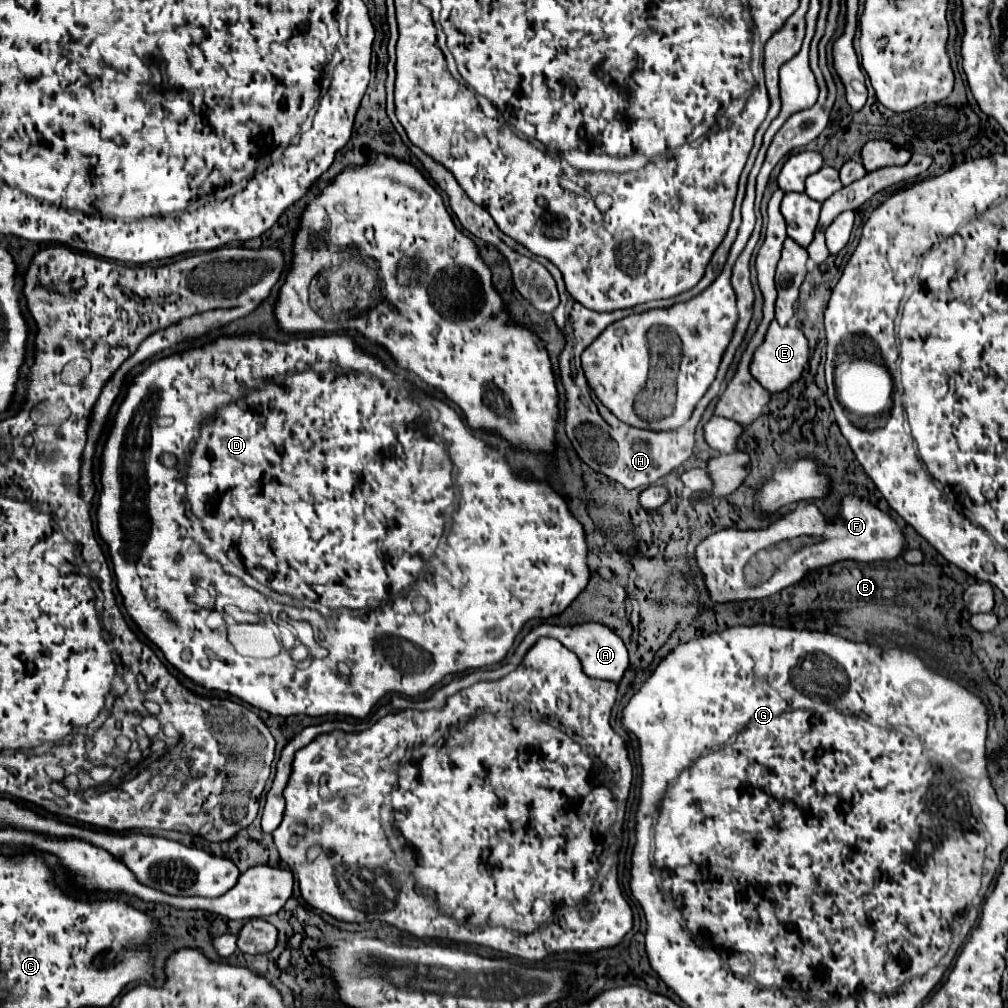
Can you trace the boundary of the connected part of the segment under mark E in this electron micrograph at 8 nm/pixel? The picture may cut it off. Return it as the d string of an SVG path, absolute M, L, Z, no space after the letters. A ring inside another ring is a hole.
M772 321L764 343L754 353L750 373L770 393L778 393L778 391L788 389L792 383L796 383L802 377L808 359L810 359L810 345L808 345L808 339L804 337L802 329L798 329L798 327L780 327L776 321Z

